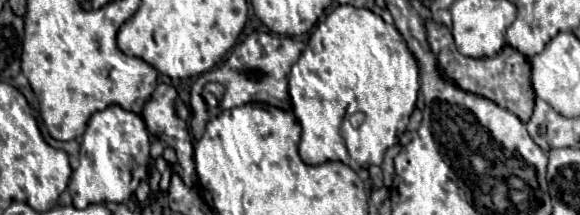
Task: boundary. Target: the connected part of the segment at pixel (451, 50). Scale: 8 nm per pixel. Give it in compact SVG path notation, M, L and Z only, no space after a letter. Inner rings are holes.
M424 21L424 25L428 31L428 43L430 43L434 55L438 57L438 67L442 69L442 73L448 79L452 79L464 91L492 99L500 107L518 115L518 119L524 123L530 119L530 115L534 111L536 95L534 95L532 83L530 83L530 61L520 51L516 51L512 47L504 47L496 57L484 57L484 59L464 57L456 51L452 33L448 27L444 27L444 25L436 27L434 21Z

